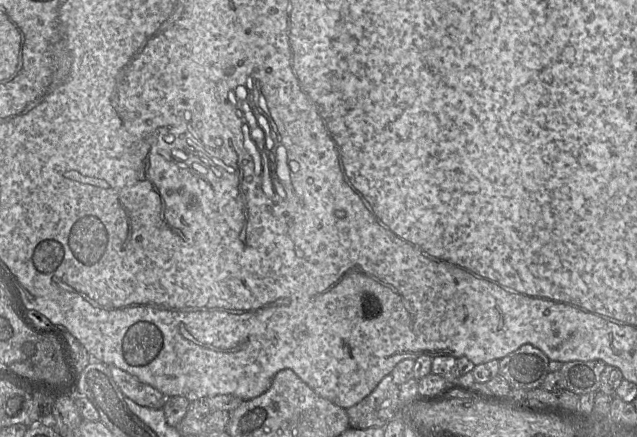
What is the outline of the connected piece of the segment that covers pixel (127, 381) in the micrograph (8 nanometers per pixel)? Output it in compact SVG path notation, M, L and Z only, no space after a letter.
M109 366L109 371L124 396L140 406L162 409L166 397L160 391L115 366Z

